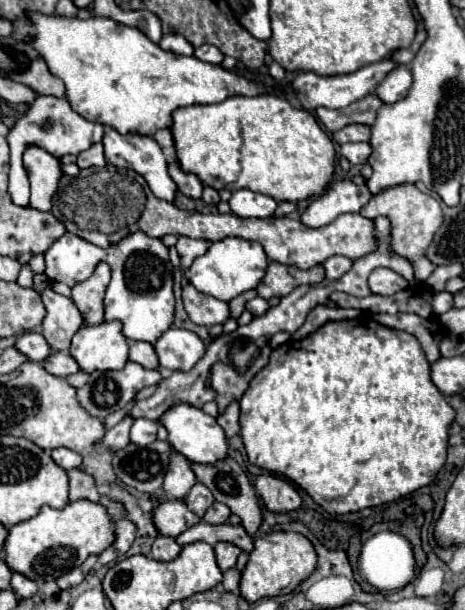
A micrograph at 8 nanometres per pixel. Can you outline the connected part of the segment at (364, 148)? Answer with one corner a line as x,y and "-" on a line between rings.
357,142
357,144
343,144
341,154
351,162
351,164
365,164
367,158
371,156
371,146
367,142

